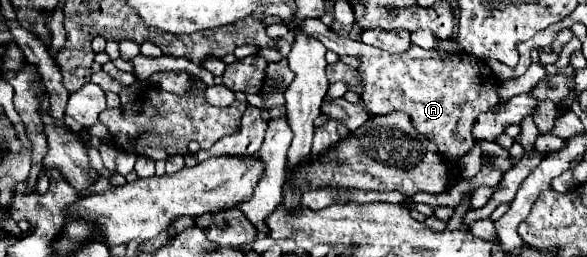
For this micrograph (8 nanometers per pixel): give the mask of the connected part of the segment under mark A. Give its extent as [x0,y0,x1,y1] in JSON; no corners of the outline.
[291,20,499,160]

